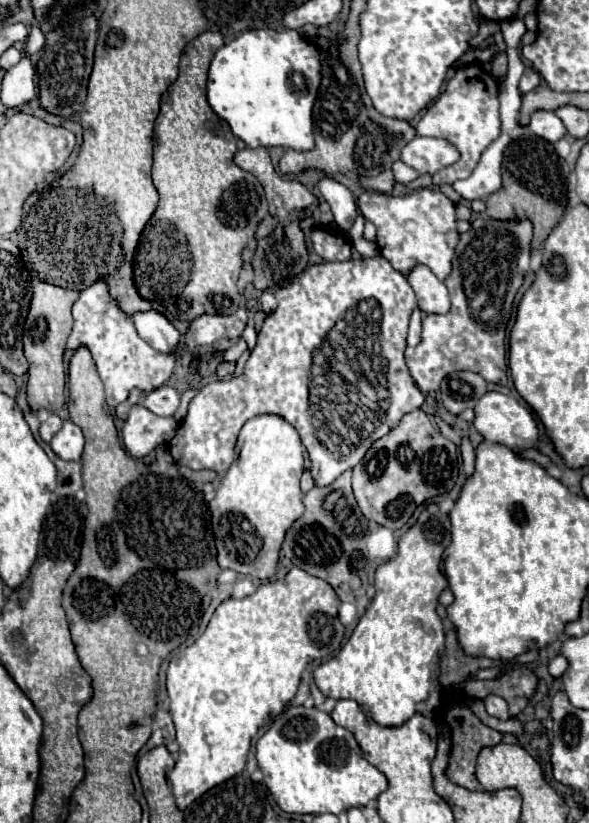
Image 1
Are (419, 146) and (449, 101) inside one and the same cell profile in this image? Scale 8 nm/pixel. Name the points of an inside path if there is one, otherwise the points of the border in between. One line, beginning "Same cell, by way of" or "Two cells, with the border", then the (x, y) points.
Two cells, with the border (418, 135), (446, 139), (460, 151), (460, 159), (456, 163), (443, 167), (437, 173), (432, 174)

